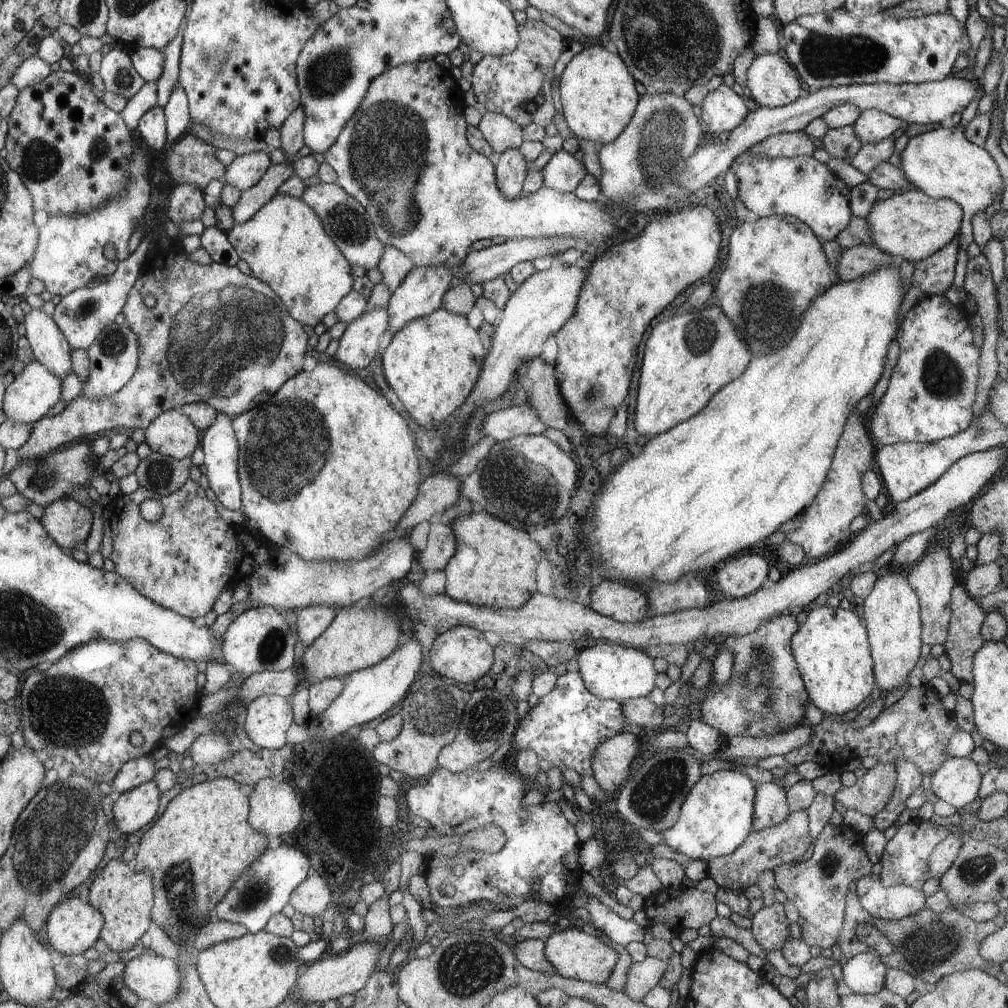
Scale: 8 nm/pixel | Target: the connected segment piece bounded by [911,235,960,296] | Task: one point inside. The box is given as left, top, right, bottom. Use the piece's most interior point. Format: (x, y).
(934, 276)

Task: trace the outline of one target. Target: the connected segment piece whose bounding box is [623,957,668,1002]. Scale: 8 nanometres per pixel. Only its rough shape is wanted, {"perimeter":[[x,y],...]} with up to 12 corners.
{"perimeter":[[646,957],[628,970],[626,990],[640,1002],[668,968],[668,959]]}

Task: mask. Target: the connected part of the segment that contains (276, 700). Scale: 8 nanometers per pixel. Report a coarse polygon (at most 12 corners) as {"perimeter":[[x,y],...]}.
{"perimeter":[[262,695],[246,708],[244,730],[261,749],[286,744],[292,706]]}

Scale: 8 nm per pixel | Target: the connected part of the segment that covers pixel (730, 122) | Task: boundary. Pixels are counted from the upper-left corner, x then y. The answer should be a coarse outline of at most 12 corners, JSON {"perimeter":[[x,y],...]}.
{"perimeter":[[724,83],[708,91],[700,122],[710,139],[736,130],[744,100]]}

